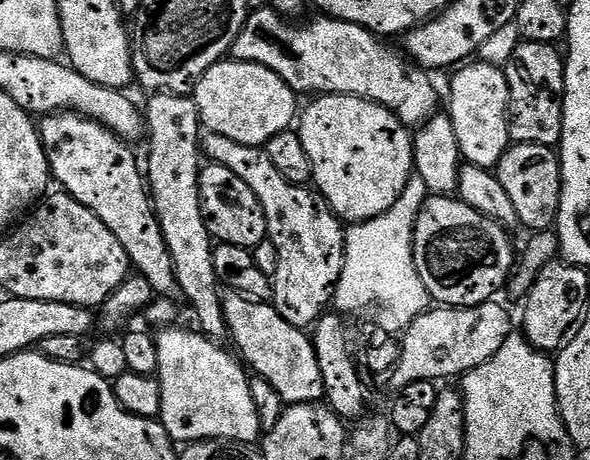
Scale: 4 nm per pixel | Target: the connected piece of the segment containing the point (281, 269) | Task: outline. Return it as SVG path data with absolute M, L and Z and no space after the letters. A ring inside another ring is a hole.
M207 133L202 138L201 149L208 162L229 167L229 171L249 183L253 195L257 195L261 211L265 211L268 238L273 247L277 247L277 271L271 282L271 301L285 323L293 323L293 327L304 331L310 330L332 308L335 300L335 288L341 279L345 259L344 222L331 212L327 200L314 188L289 183L289 179L285 179L285 175L273 167L273 159L269 159L266 148L233 143L233 139L225 139L225 135Z

